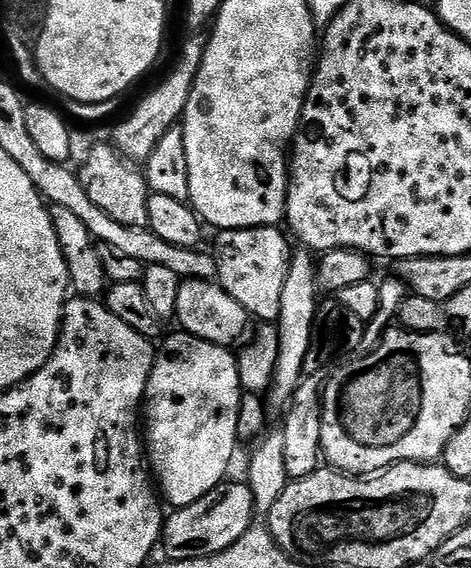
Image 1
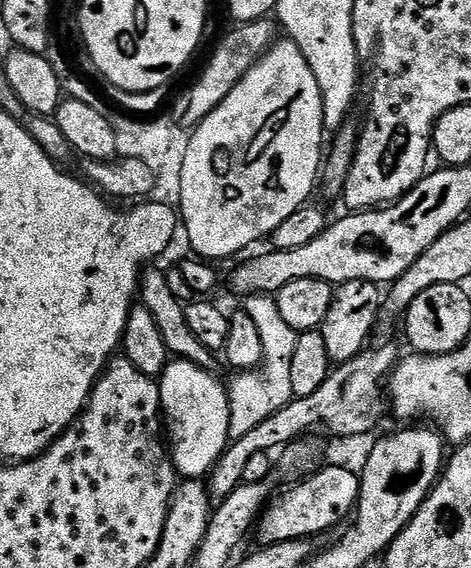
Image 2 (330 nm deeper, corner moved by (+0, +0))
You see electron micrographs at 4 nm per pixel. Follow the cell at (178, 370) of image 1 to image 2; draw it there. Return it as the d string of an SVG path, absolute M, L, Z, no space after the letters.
M173 359L168 365L164 367L164 372L158 377L158 383L160 385L160 407L162 409L163 415L166 417L172 425L167 425L166 436L170 441L170 459L172 462L172 467L176 469L177 473L184 478L204 478L209 475L212 471L212 467L220 461L220 457L224 455L224 451L228 449L230 443L230 402L228 401L228 390L227 387L222 383L219 384L218 381L212 377L213 373L207 368L199 368L197 364L191 364L188 360L177 360Z

